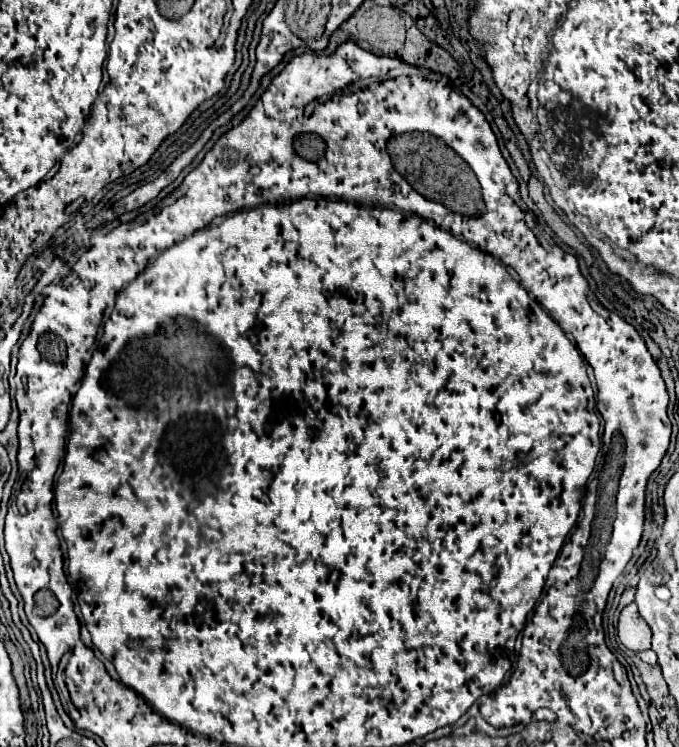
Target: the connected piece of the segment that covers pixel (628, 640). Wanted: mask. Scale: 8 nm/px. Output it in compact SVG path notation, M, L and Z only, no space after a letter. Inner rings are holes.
M627 605L619 615L619 639L631 651L645 651L651 647L651 629L637 613L637 605Z

